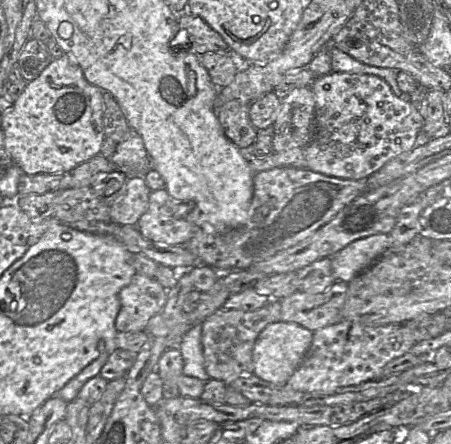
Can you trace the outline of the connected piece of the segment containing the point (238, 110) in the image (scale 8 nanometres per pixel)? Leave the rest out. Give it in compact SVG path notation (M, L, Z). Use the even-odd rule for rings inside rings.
M232 100L220 105L216 110L225 136L242 151L255 143L258 133L249 117L250 104Z

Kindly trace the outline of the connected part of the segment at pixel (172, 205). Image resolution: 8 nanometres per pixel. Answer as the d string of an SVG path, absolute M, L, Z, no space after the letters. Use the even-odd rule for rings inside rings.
M165 188L151 191L147 210L136 226L150 241L181 245L188 242L198 228L185 219L189 211L190 204L174 199Z

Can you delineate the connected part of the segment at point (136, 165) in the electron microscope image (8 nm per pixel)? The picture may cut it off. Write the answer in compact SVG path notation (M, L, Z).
M132 129L128 138L117 144L109 160L117 166L117 171L123 172L128 177L144 176L152 169L152 162L142 138Z

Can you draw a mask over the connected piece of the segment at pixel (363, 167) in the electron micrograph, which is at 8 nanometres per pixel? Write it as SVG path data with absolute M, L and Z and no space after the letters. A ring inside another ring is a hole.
M330 72L316 77L311 89L315 99L315 133L304 149L305 169L340 179L366 179L389 160L431 139L423 133L423 117L418 108L406 96L396 96L377 76Z

